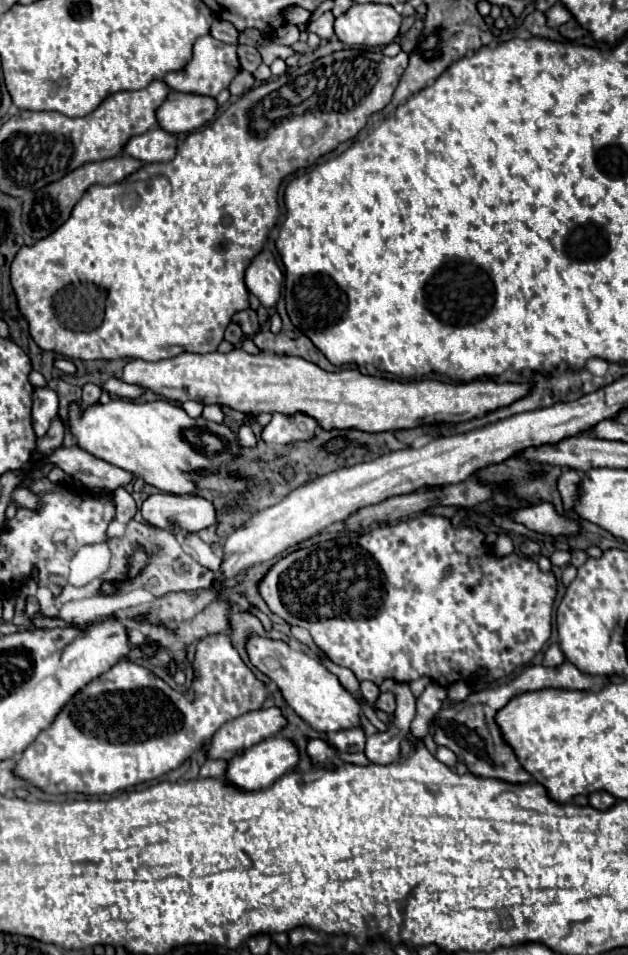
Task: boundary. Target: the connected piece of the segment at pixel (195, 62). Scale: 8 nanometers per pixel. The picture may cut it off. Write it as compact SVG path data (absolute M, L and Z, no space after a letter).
M210 35L200 37L194 43L194 57L192 61L176 73L168 73L164 77L164 83L180 93L194 93L194 95L206 95L206 97L216 97L222 89L226 89L230 85L230 81L238 75L240 71L240 63L238 63L238 55L236 55L236 45L226 45Z

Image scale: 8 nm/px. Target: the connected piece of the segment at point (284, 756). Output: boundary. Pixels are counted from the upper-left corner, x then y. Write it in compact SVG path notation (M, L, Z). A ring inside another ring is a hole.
M268 737L262 739L260 743L256 743L256 747L250 747L248 751L236 755L236 759L232 759L228 763L228 771L226 771L226 779L246 791L258 791L258 789L266 789L270 787L276 779L280 779L286 771L294 769L300 761L298 749L296 745L286 739L286 737Z

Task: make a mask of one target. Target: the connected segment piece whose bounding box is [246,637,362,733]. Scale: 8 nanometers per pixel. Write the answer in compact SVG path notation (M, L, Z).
M250 637L248 639L248 655L250 661L268 675L280 689L286 703L302 717L314 731L320 733L336 733L342 729L352 729L360 725L360 701L346 691L338 677L332 675L318 659L310 657L304 651L296 651L284 641L272 641L264 637Z

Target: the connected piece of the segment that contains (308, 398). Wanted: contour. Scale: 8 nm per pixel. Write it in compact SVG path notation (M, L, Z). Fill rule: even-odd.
M232 349L230 353L182 353L178 357L146 363L134 359L124 365L120 379L134 383L142 389L150 389L168 401L184 403L188 399L202 405L228 405L242 413L286 413L304 411L322 423L324 429L362 429L362 431L390 431L416 427L420 423L442 423L442 421L466 421L482 417L488 411L510 405L524 397L530 387L518 383L494 383L494 381L472 381L472 383L440 383L440 381L416 381L398 383L380 377L362 375L356 369L328 373L318 365L294 357L260 351L256 355L244 349Z

